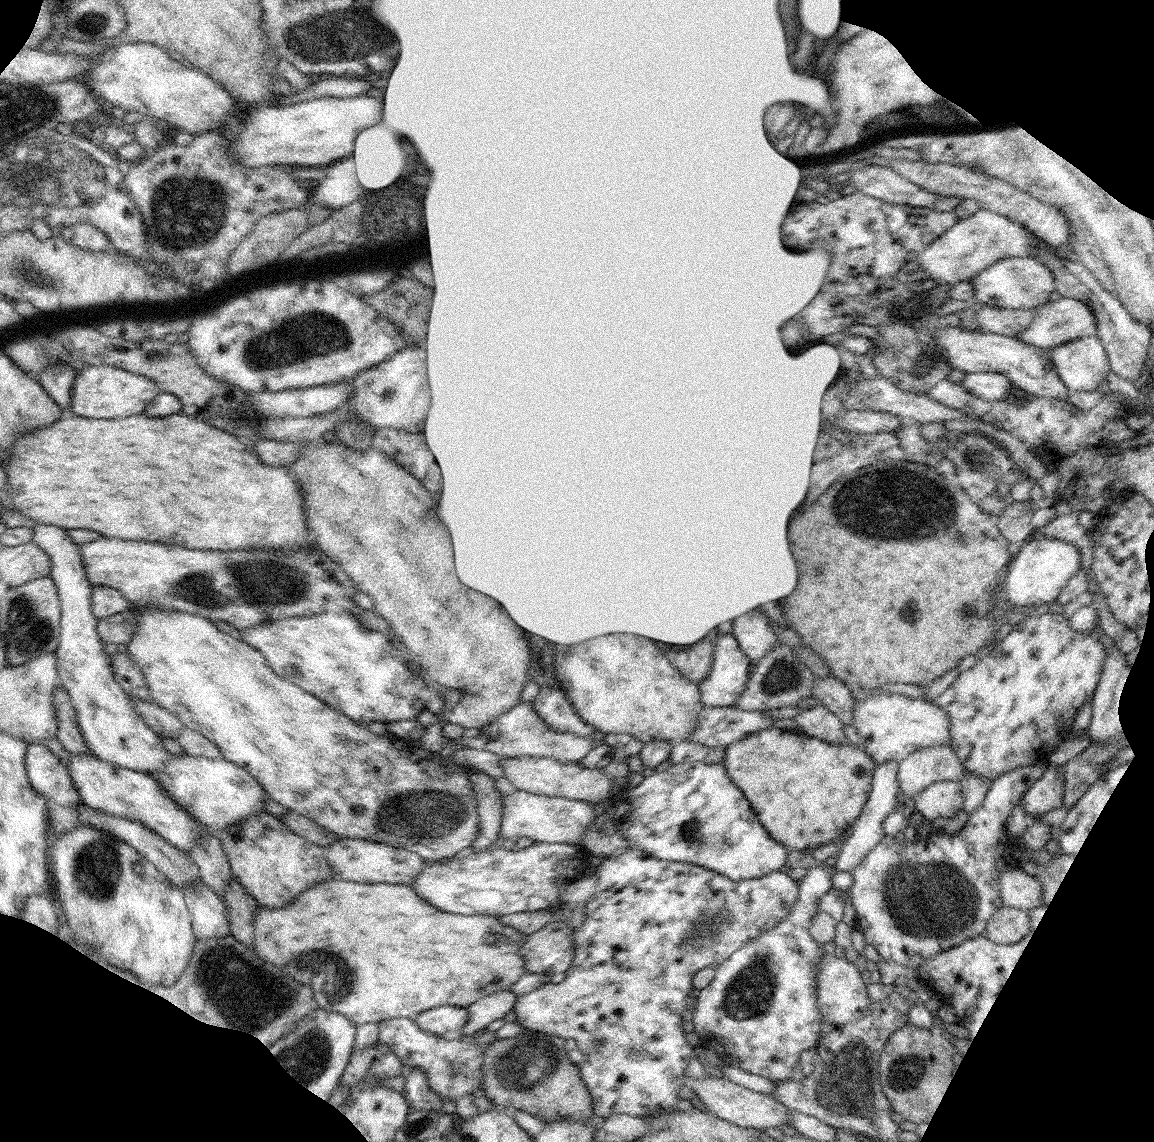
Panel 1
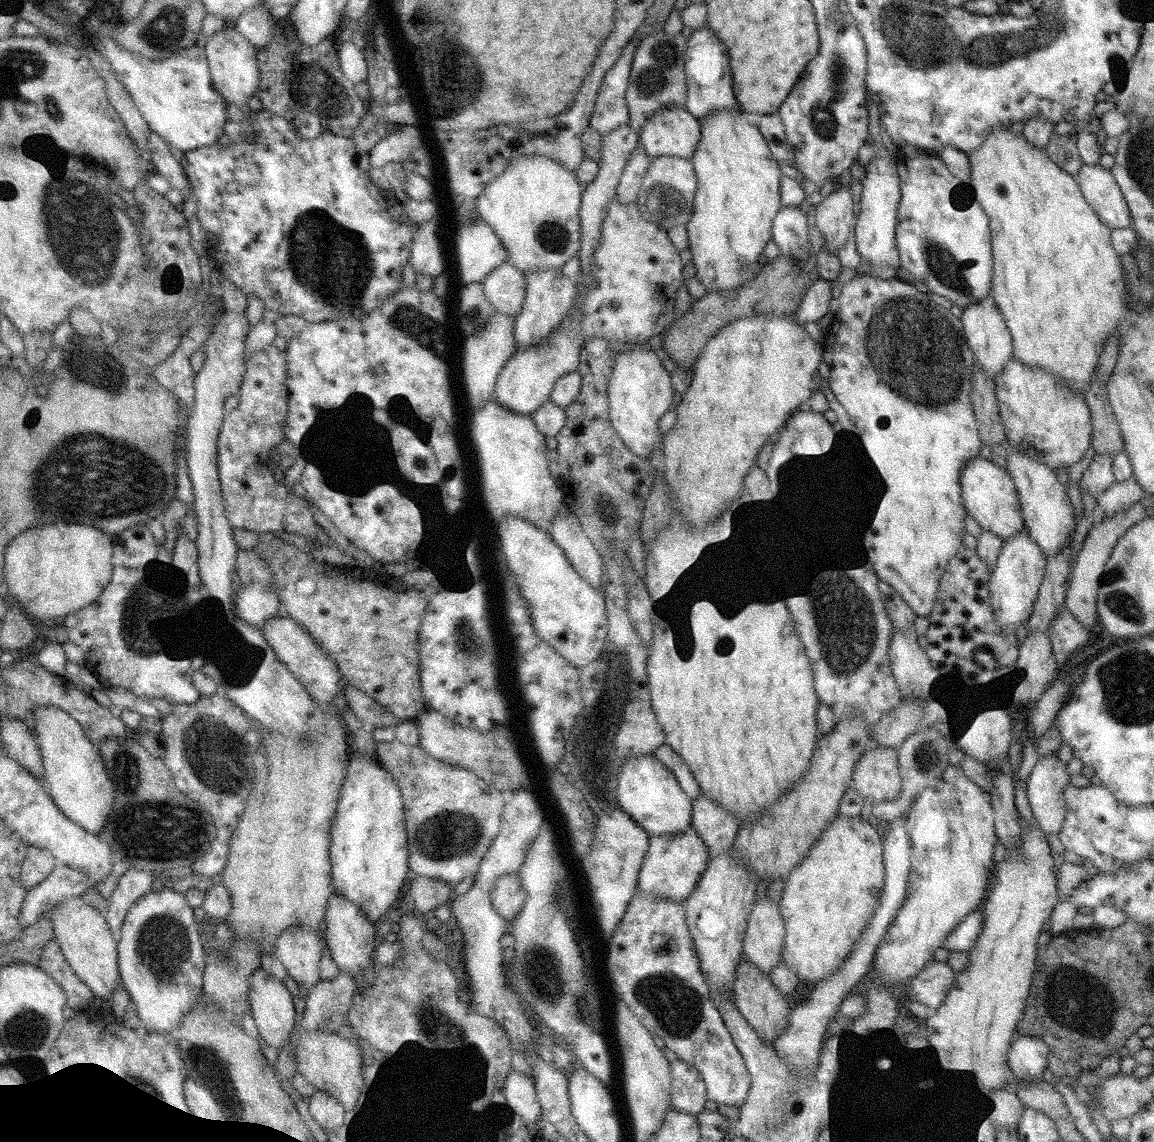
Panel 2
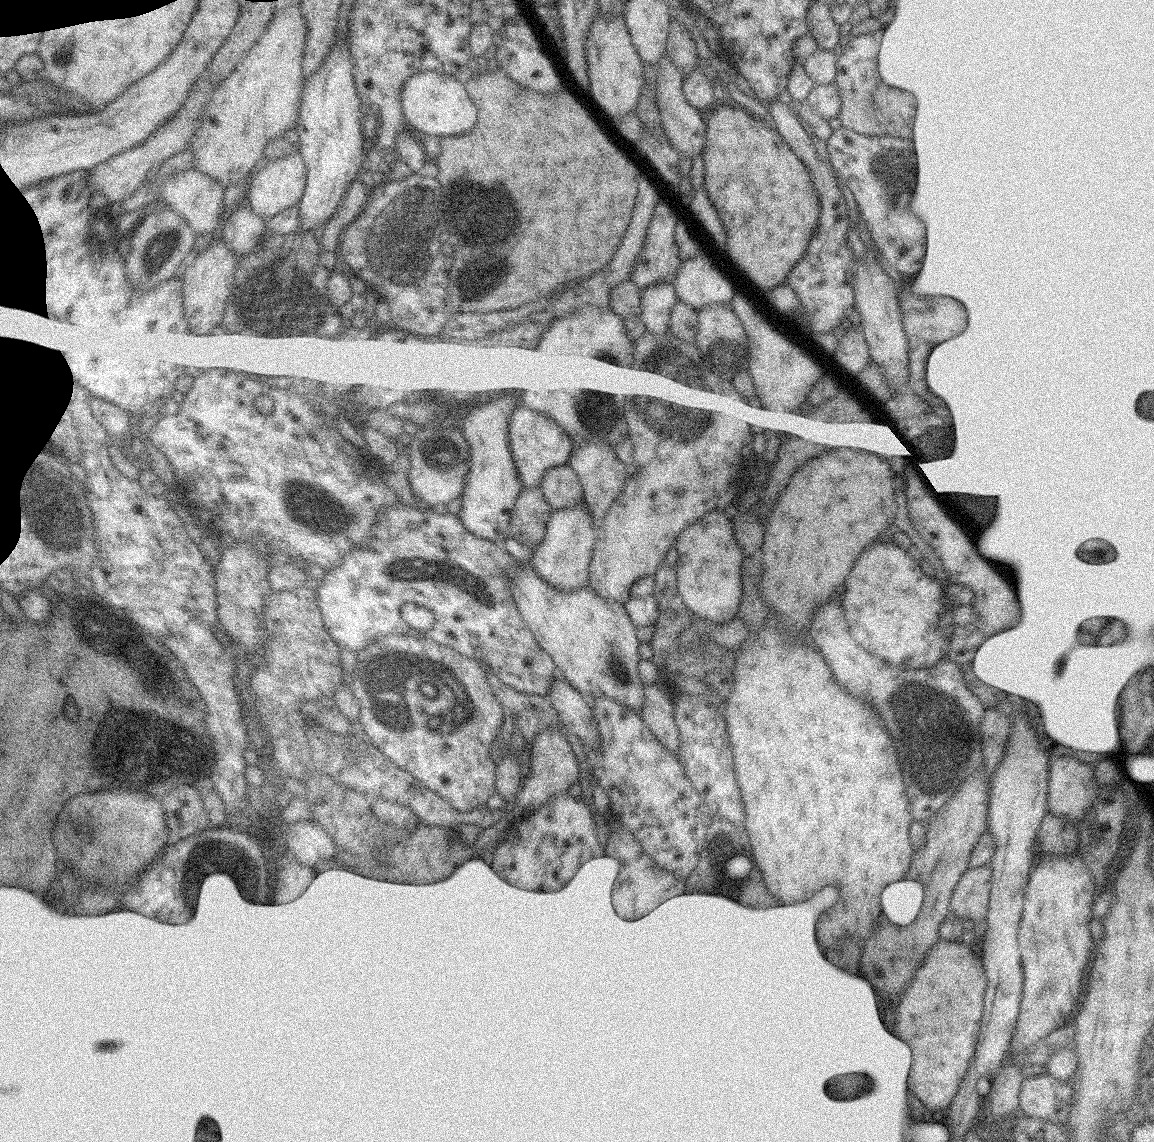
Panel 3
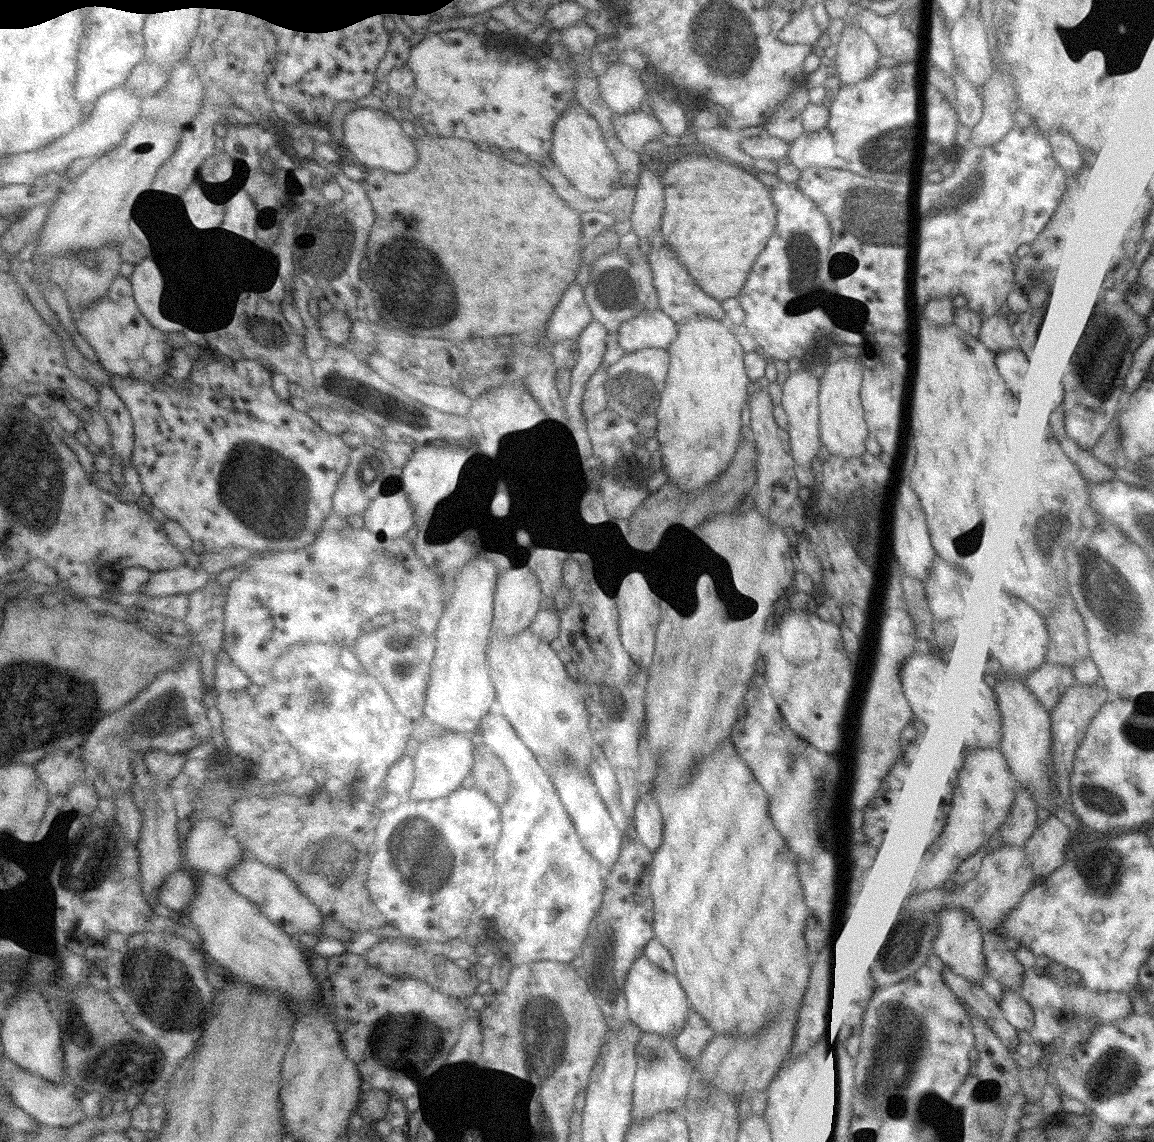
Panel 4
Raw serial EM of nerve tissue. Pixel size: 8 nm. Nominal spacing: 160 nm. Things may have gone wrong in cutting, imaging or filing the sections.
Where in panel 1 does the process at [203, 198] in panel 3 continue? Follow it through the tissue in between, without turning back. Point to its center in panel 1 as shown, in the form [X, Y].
[1055, 323]

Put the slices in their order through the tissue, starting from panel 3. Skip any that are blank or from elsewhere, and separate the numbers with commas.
3, 2, 4, 1

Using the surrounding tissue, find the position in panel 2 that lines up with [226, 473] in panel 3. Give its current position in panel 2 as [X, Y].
[256, 208]

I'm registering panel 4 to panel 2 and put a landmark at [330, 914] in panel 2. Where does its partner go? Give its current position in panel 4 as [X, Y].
[290, 1130]

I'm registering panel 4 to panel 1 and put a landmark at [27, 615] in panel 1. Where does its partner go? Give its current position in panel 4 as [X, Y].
[908, 941]

